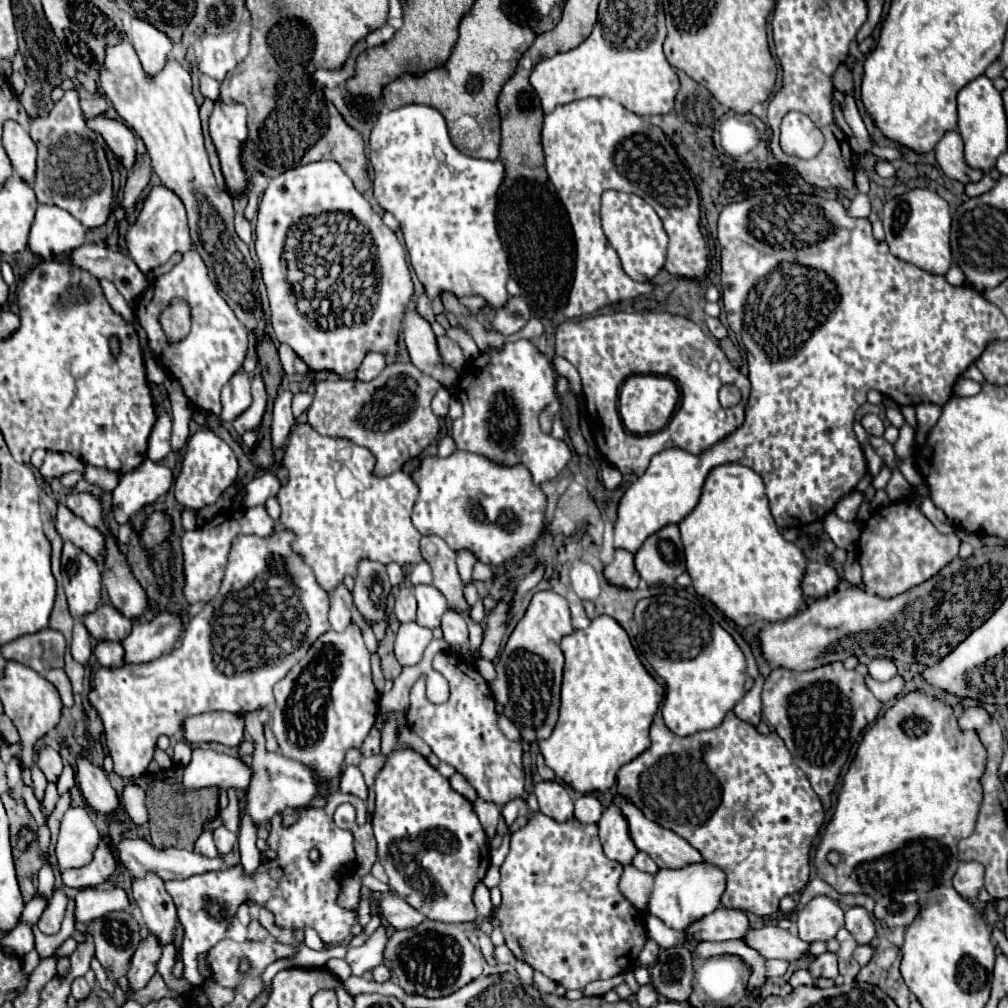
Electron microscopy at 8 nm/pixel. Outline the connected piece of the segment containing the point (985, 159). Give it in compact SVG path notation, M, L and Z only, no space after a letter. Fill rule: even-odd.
M985 75L973 79L957 93L959 109L959 133L965 143L965 159L973 169L983 169L985 173L995 167L1001 153L1007 151L1007 117L1001 93L993 87L993 81Z

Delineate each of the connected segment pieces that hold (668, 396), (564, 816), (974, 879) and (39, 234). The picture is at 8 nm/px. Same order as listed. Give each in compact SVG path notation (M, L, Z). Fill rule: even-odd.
M635 375L635 377L629 377L621 389L619 413L625 427L631 433L637 433L637 435L655 433L667 425L669 417L675 411L677 399L679 399L679 393L671 379L659 377L659 375Z
M537 781L534 788L543 815L559 823L573 819L573 799L567 786L559 781Z
M969 861L969 863L961 863L955 877L953 877L953 887L957 889L957 893L965 899L975 899L979 889L983 887L983 875L985 875L985 867L977 861Z
M39 205L29 233L29 249L43 257L53 259L85 243L87 229L65 209L55 205Z

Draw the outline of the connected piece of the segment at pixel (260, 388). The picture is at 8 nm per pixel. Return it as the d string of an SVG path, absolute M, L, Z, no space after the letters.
M253 377L253 387L251 387L251 393L253 393L253 403L251 407L239 415L233 423L235 431L239 435L243 435L245 431L257 431L257 427L261 425L261 419L263 419L263 413L265 413L265 403L267 403L267 393L265 393L265 385L263 385L263 379L261 377Z

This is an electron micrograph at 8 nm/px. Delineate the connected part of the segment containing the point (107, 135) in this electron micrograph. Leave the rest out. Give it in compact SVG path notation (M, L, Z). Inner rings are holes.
M109 117L91 119L91 121L87 121L87 125L91 125L91 129L95 129L97 133L103 135L107 145L113 149L113 153L125 165L125 169L131 171L133 165L135 165L135 149L137 149L133 131L125 123L113 121Z

